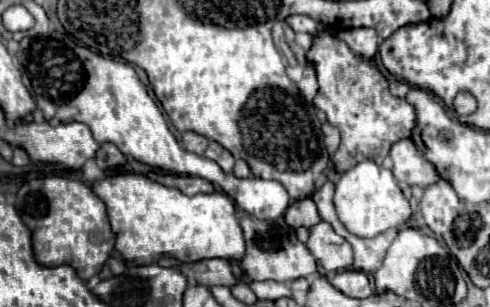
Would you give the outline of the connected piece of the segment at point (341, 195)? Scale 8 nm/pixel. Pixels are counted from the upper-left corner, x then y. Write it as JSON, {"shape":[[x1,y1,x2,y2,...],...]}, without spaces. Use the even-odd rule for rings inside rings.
{"shape":[[361,161,349,171,341,173,335,183,335,209,347,231,359,237,377,237,389,227,407,223,411,217,409,201,403,197,393,173,373,161]]}

